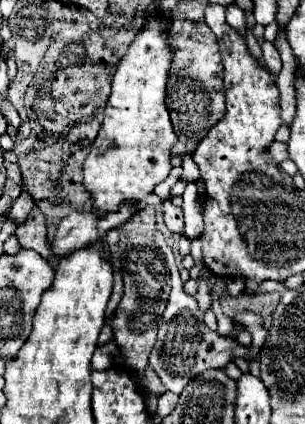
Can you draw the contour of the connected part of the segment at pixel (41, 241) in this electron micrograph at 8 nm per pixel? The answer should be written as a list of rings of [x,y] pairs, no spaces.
[[[34,207],[26,219],[24,225],[20,225],[20,229],[16,229],[16,237],[18,243],[24,249],[34,249],[36,253],[40,253],[46,261],[54,261],[54,253],[52,249],[48,249],[48,235],[46,235],[46,219],[40,213],[38,207]]]

